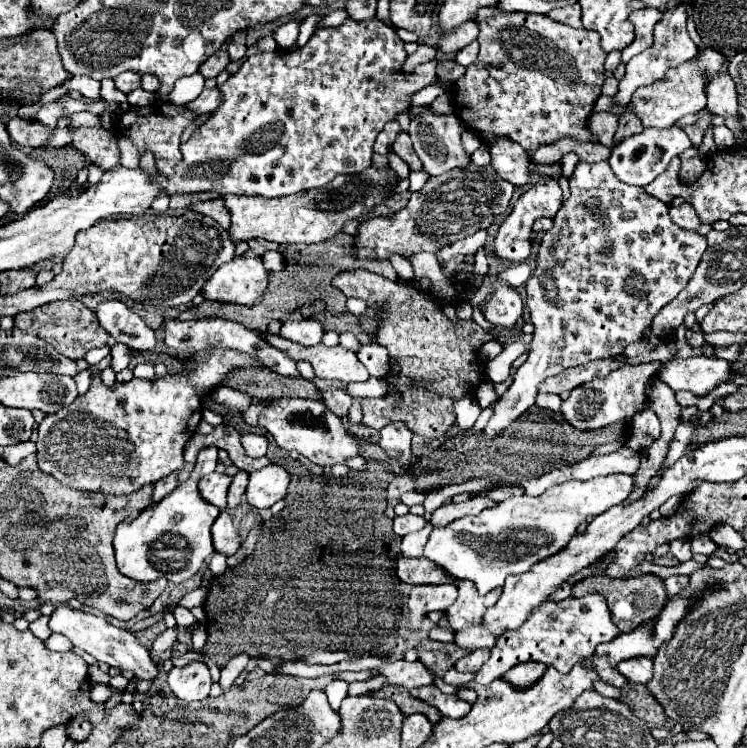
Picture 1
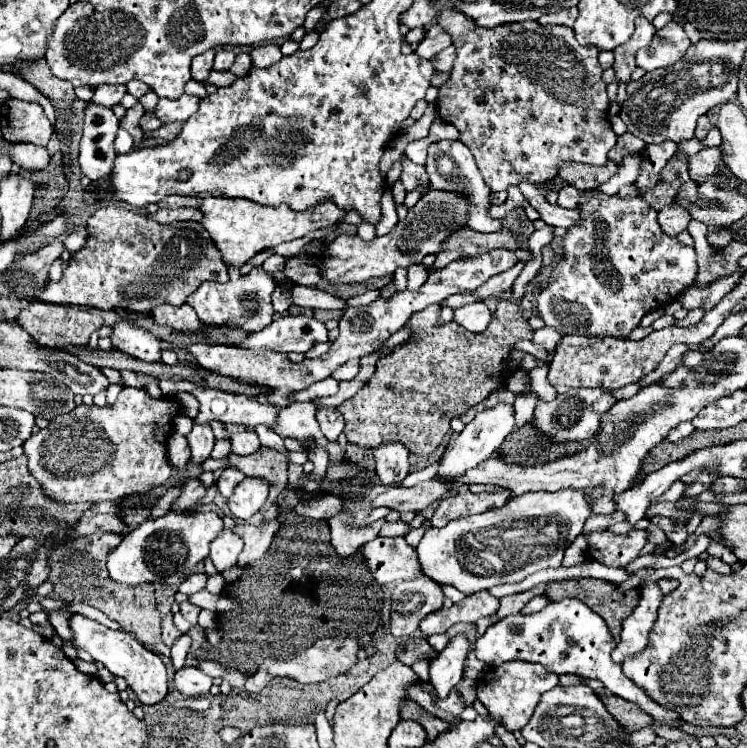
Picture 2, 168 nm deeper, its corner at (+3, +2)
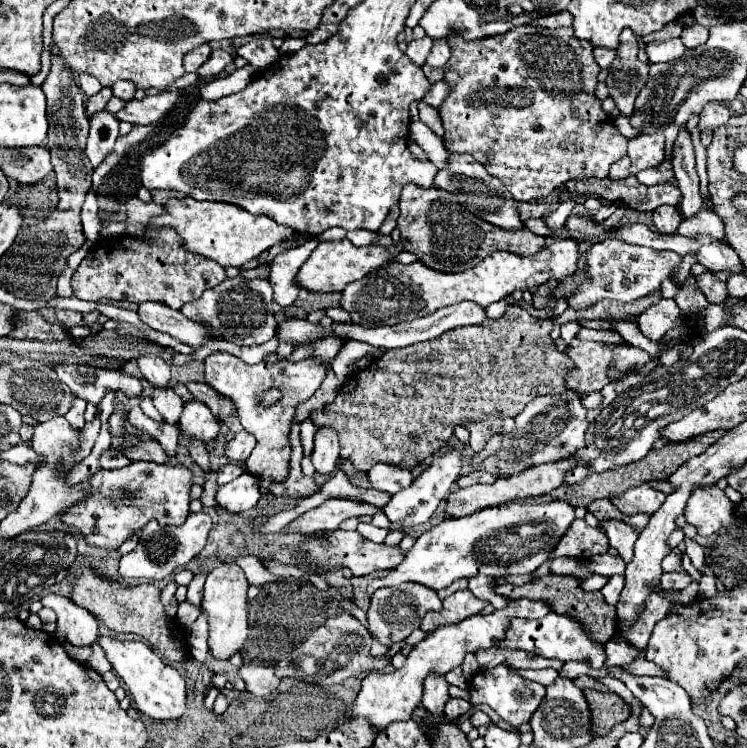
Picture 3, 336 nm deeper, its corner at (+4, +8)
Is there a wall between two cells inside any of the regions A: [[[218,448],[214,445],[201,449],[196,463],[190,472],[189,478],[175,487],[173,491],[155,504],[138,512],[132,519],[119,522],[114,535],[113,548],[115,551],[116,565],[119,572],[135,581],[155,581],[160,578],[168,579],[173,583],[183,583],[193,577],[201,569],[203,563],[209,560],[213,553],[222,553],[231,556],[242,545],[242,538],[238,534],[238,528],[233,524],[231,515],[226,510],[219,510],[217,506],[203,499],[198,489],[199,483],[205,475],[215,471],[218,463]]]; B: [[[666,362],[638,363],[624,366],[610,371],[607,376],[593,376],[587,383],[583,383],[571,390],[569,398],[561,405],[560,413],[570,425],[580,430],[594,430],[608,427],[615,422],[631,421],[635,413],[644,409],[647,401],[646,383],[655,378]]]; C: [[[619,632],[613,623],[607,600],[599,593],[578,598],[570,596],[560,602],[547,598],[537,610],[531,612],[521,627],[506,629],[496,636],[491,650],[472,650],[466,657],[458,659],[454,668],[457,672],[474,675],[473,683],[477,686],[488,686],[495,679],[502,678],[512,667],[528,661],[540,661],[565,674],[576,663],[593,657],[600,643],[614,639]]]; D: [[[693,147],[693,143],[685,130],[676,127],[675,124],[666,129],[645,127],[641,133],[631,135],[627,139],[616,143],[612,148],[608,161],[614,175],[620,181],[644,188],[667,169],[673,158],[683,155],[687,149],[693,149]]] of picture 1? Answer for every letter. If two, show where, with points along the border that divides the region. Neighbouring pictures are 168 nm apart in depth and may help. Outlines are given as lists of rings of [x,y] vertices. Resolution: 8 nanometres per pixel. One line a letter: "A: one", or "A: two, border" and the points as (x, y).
A: two, border (220, 510), (211, 526), (211, 542), (216, 551)
B: one
C: two, border (491, 650), (490, 656), (475, 676)
D: one

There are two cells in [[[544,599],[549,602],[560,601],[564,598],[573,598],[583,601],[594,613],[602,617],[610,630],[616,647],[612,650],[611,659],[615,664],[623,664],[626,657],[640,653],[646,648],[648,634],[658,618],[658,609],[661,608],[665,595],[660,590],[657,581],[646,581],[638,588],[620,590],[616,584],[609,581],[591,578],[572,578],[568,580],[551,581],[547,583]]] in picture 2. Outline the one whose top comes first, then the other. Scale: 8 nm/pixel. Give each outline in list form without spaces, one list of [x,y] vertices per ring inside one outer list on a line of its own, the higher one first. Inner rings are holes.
[[[572,578],[547,583],[543,596],[544,599],[549,602],[560,601],[564,598],[573,598],[583,601],[594,613],[602,617],[606,623],[607,629],[610,630],[612,640],[618,644],[621,638],[622,621],[626,620],[626,616],[630,615],[631,610],[633,610],[635,604],[637,604],[639,588],[621,591],[617,588],[616,584],[610,583],[609,581],[591,578]]]
[[[646,581],[639,588],[639,599],[626,620],[622,621],[621,638],[611,653],[615,664],[623,664],[626,657],[640,653],[646,648],[648,634],[658,618],[665,595],[657,581]]]

